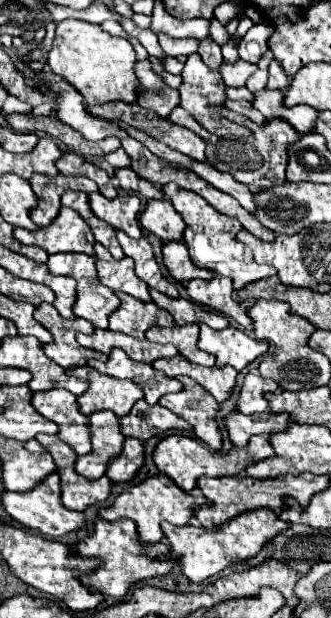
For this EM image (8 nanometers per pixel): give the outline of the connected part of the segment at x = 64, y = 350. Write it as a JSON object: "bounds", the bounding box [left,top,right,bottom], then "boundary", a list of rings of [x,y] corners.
{"bounds":[34,303,106,369],"boundary":[[[50,303],[38,305],[34,311],[34,319],[54,335],[54,341],[46,345],[46,355],[60,367],[74,369],[74,367],[86,365],[88,359],[100,359],[100,361],[106,359],[106,355],[80,347],[76,341],[76,329],[86,335],[94,333],[94,325],[90,325],[90,321],[86,319],[68,321],[60,317],[60,313]]]}

